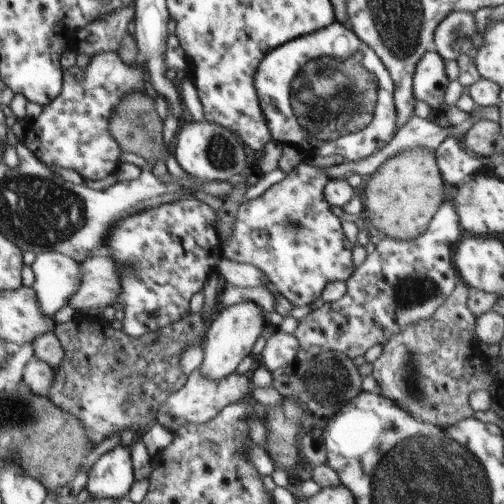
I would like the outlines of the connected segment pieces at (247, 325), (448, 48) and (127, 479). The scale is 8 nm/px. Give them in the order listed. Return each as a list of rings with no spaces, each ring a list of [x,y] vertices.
[[[244,300],[240,304],[234,304],[230,308],[224,308],[206,329],[202,348],[204,360],[199,366],[202,376],[210,380],[222,380],[225,376],[236,372],[238,364],[250,355],[254,344],[263,335],[267,326],[268,317],[265,317],[265,311],[250,300]]]
[[[468,11],[450,12],[434,30],[433,49],[444,61],[458,60],[477,46],[480,34],[476,28],[474,13]]]
[[[120,444],[94,462],[85,488],[90,498],[124,498],[136,480],[130,446]]]

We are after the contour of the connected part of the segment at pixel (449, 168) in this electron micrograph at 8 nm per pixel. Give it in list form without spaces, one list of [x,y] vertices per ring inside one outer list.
[[[456,137],[445,138],[436,150],[435,158],[444,182],[456,187],[483,169],[492,169],[492,158],[473,154]]]

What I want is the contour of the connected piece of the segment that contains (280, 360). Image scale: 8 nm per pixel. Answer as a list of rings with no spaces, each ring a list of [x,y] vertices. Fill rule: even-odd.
[[[278,330],[273,335],[267,335],[267,342],[258,359],[259,364],[266,367],[271,373],[282,370],[285,365],[292,364],[297,358],[299,342],[294,335]]]

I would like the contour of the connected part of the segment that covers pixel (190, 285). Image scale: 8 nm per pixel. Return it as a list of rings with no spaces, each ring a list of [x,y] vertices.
[[[182,198],[174,204],[164,204],[158,208],[142,210],[140,214],[132,214],[120,222],[116,222],[108,230],[108,248],[114,252],[113,258],[120,264],[120,288],[122,294],[119,302],[124,304],[123,331],[138,339],[147,332],[156,332],[166,328],[168,324],[178,322],[189,311],[190,300],[196,292],[206,286],[208,277],[216,272],[223,259],[223,245],[217,232],[218,216],[205,202],[192,198]]]

